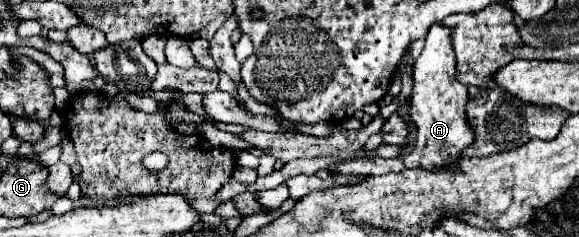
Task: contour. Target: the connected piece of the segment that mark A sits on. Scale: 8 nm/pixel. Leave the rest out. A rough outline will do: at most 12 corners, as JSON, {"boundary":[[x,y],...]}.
{"boundary":[[433,24],[413,66],[415,148],[359,158],[367,176],[453,164],[473,142],[453,28]]}

